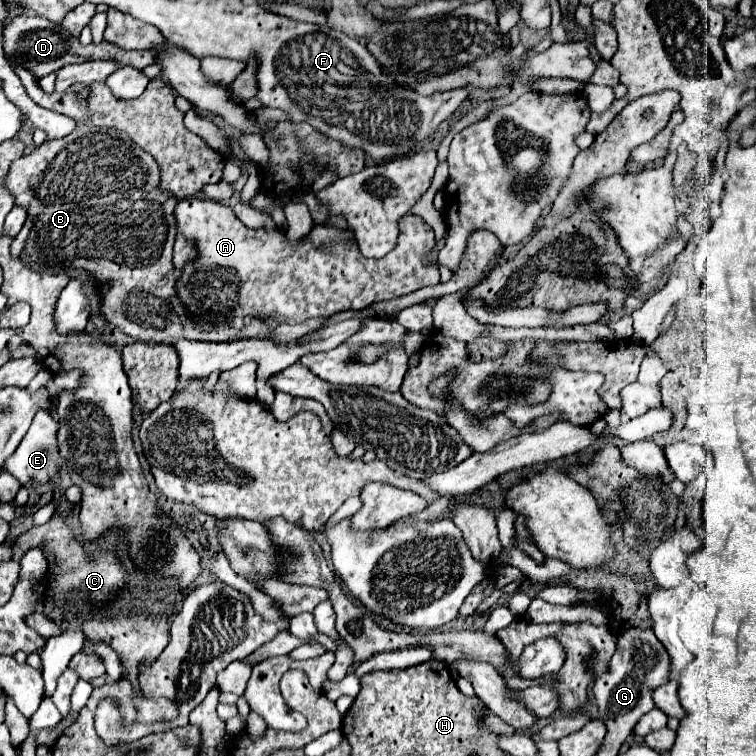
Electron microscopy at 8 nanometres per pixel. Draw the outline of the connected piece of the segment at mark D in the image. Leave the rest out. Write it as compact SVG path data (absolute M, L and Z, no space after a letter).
M20 15L14 17L14 21L10 21L4 27L4 51L10 57L16 57L16 61L20 65L24 65L26 69L30 69L34 75L38 77L46 77L58 69L62 69L64 65L70 63L84 63L84 61L92 61L92 59L110 59L110 61L118 61L120 65L132 65L136 69L144 69L148 65L154 65L158 54L156 51L126 51L120 49L118 45L112 43L90 43L90 45L80 45L80 41L70 35L62 25L56 25L44 17L36 17L36 15Z

